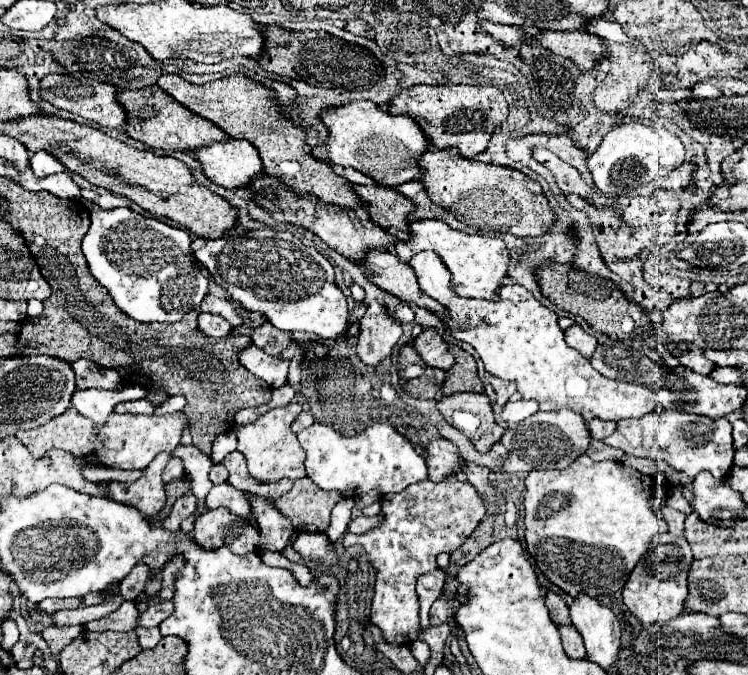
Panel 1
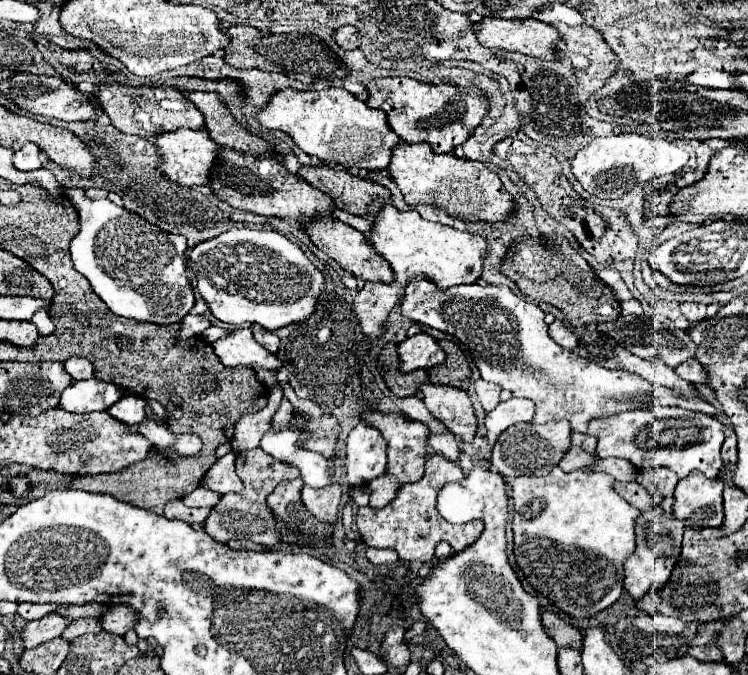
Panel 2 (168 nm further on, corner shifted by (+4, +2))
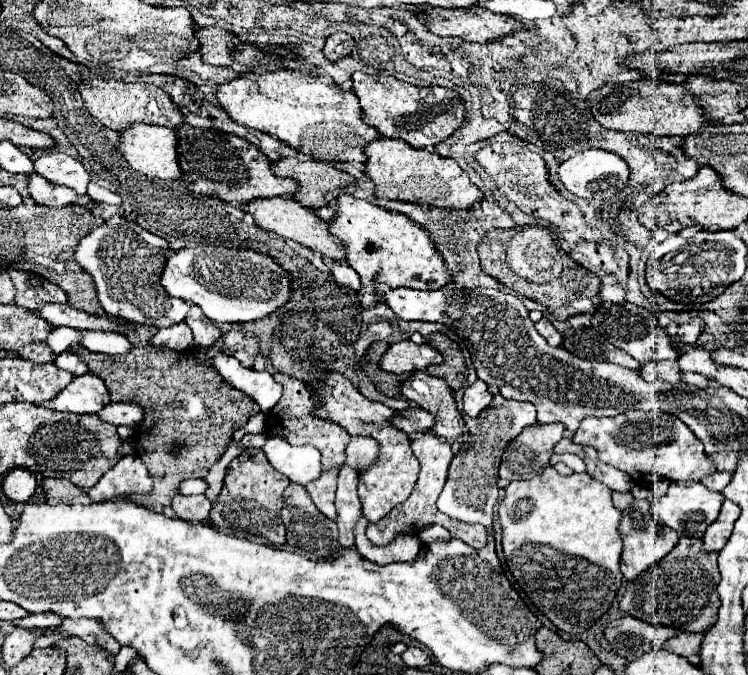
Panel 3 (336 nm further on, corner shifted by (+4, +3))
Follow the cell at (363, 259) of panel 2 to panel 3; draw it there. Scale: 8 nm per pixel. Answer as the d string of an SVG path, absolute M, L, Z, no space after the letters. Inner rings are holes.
M269 197L269 199L255 199L255 201L249 201L241 207L247 215L253 217L253 223L263 229L263 231L273 231L277 233L279 237L285 237L285 239L293 239L309 249L313 249L315 253L323 255L323 257L329 257L329 259L335 259L335 261L345 261L345 255L343 255L343 245L339 243L337 237L333 237L329 233L329 225L327 221L323 221L321 217L317 217L311 209L307 207L301 207L297 201L293 201L291 197Z

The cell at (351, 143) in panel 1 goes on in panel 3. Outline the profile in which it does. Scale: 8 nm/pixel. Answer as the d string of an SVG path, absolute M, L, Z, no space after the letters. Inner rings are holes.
M257 65L251 69L249 75L221 83L213 95L221 109L235 123L259 129L287 143L297 153L327 163L365 163L365 145L381 137L361 119L361 107L355 93L337 87L329 75L313 77L301 71Z

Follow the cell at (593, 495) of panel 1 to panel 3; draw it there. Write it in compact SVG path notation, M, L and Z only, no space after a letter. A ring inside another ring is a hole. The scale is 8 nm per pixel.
M547 467L541 475L529 481L511 481L503 489L497 513L503 533L501 545L505 561L517 585L557 629L573 637L587 631L611 607L623 577L619 571L623 547L617 533L621 511L611 503L611 489L587 473L563 477L553 467Z

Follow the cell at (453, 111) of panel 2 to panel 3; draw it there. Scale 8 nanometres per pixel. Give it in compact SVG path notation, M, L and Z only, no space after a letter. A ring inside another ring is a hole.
M353 73L353 93L359 97L361 117L383 137L403 139L415 149L433 149L439 141L451 137L465 117L465 103L457 91L445 87L415 87L395 77Z

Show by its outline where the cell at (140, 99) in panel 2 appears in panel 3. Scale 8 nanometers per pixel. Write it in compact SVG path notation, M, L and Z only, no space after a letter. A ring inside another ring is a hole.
M89 79L79 83L79 93L83 97L83 105L91 117L101 121L105 127L113 131L125 131L133 123L147 125L163 125L163 127L179 127L183 123L179 107L171 101L171 97L155 85L149 83L121 83L121 81L105 81L105 79Z

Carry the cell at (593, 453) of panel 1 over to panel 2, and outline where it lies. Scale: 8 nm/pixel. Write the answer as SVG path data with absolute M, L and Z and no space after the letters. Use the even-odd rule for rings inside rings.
M571 446L569 454L563 456L563 462L559 462L559 466L561 466L565 472L571 472L571 470L577 470L577 468L591 466L595 460L597 460L595 454L587 454L585 450L579 450L577 446Z

